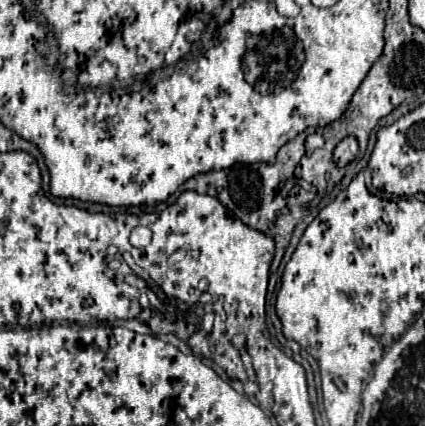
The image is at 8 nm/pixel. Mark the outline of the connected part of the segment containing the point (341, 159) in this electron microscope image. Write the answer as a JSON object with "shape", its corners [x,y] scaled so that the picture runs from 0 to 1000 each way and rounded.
{"shape":[[[814,322],[814,326],[805,326],[805,331],[791,340],[791,350],[786,350],[786,383],[791,383],[795,392],[809,392],[809,387],[819,387],[838,364],[842,364],[842,331],[838,331],[833,322]]]}

